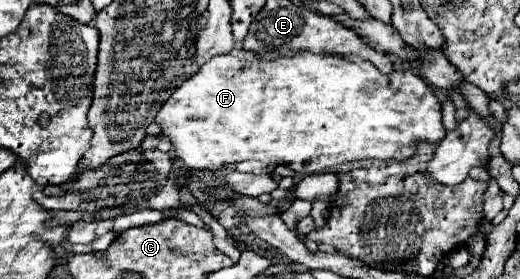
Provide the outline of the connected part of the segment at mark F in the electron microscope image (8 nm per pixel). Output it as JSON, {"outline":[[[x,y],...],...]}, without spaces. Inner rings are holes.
{"outline":[[[234,48],[230,54],[220,54],[214,56],[212,60],[208,60],[194,76],[190,76],[158,110],[154,122],[162,128],[160,136],[168,138],[172,142],[172,148],[176,152],[176,156],[188,164],[188,168],[192,170],[220,170],[220,168],[232,168],[234,164],[242,162],[242,160],[260,160],[260,162],[276,162],[276,164],[284,164],[288,168],[292,168],[298,174],[322,174],[328,172],[330,168],[344,164],[344,162],[354,162],[354,160],[362,160],[362,158],[380,158],[380,160],[404,160],[408,156],[414,154],[414,146],[420,140],[426,142],[440,142],[446,134],[444,126],[442,126],[442,114],[440,114],[440,102],[434,96],[432,88],[416,74],[412,72],[390,72],[390,74],[382,74],[374,64],[370,64],[368,60],[362,60],[360,56],[334,56],[334,54],[310,54],[310,52],[302,52],[302,54],[294,54],[290,58],[278,58],[278,60],[264,60],[258,54],[244,50],[244,48]]]}

